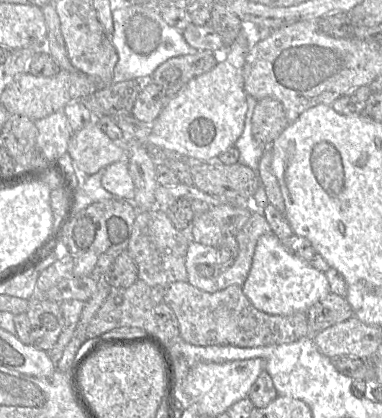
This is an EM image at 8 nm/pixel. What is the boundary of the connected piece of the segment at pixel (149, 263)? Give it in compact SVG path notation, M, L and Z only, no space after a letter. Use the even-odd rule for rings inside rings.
M152 209L138 211L135 218L127 251L136 263L138 279L145 282L150 288L154 286L165 287L172 282L186 282L188 274L185 260L191 238L191 226L189 230L177 230L168 218L164 210Z

